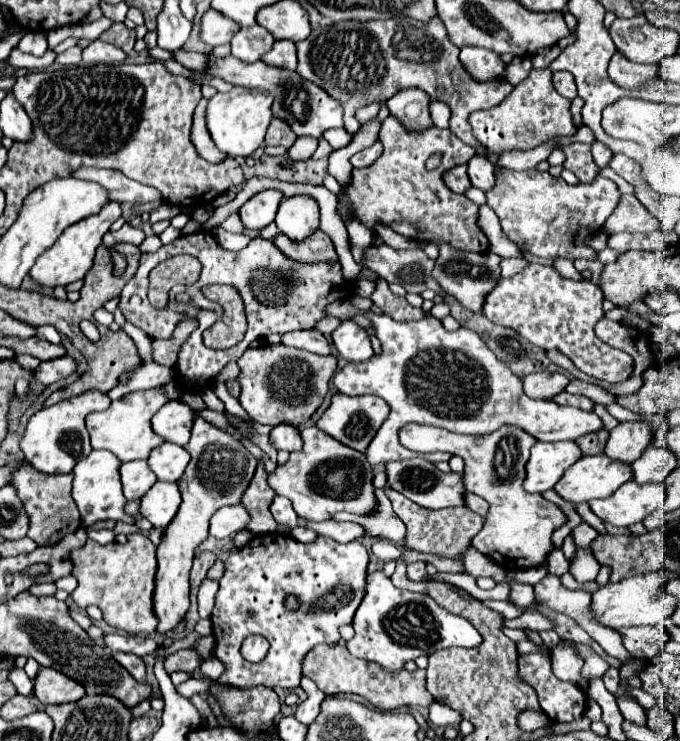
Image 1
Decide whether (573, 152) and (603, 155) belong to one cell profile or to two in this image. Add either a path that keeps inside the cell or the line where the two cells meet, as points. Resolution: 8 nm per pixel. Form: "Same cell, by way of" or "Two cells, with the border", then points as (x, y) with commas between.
Two cells, with the border (592, 144), (593, 161), (595, 161), (595, 163), (600, 168)

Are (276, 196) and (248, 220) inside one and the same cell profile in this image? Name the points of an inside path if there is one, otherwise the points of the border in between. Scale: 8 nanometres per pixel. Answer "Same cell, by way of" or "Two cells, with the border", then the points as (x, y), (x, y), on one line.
Same cell, by way of (271, 202)

